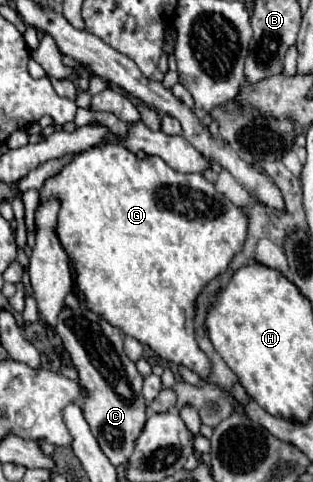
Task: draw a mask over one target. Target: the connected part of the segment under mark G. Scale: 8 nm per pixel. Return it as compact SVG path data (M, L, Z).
M104 145L104 147L92 147L80 155L76 155L70 163L66 163L62 167L60 173L48 177L40 189L40 203L58 199L60 201L60 211L58 211L58 223L56 223L56 235L68 255L68 261L72 265L74 271L74 285L76 289L82 293L84 297L84 305L88 311L100 315L104 321L108 321L112 327L118 327L124 335L130 335L134 339L138 339L140 343L148 345L154 353L158 353L162 359L176 363L176 365L184 365L190 371L194 371L202 381L210 379L212 373L212 363L210 359L200 351L196 339L194 339L194 301L198 297L198 293L202 291L202 287L214 279L218 273L226 271L228 263L232 261L234 253L238 253L242 249L242 243L246 239L246 215L242 213L240 207L232 205L222 193L216 193L214 185L208 183L200 173L178 173L172 167L168 167L162 159L158 157L136 157L134 153L126 151L122 145Z

